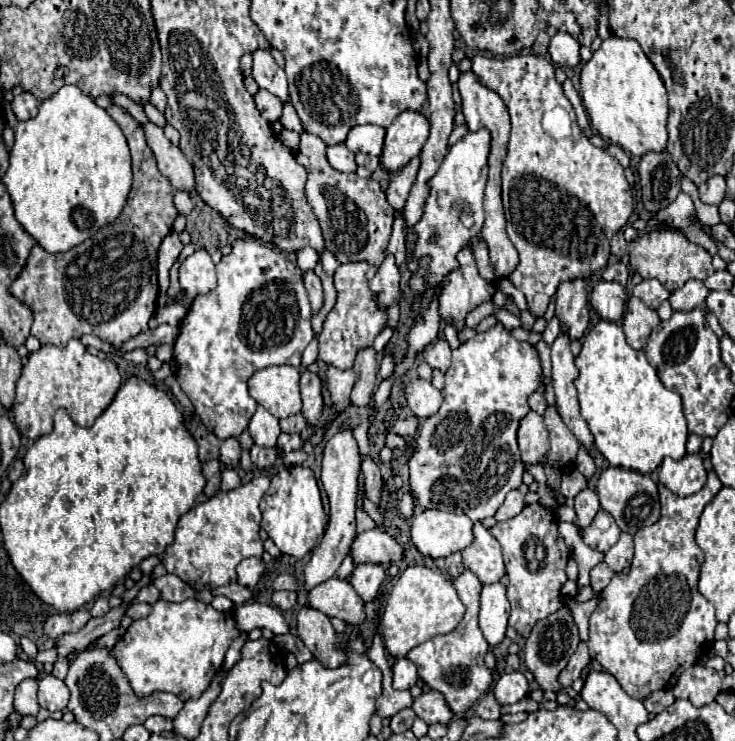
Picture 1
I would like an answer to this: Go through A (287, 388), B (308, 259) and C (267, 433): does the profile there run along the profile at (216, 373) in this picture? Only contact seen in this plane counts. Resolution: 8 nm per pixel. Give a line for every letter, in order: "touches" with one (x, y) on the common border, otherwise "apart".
A: touches (262, 369)
B: touches (297, 266)
C: touches (251, 416)

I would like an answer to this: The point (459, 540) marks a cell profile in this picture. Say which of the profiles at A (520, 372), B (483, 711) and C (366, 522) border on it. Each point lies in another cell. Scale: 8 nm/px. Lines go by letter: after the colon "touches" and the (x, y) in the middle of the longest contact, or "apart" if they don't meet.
A: touches (448, 511)
B: apart
C: apart

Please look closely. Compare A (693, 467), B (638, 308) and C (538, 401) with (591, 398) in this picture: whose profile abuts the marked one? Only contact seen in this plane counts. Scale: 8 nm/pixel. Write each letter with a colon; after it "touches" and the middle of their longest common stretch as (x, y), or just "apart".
A: touches (670, 457)
B: touches (625, 338)
C: apart

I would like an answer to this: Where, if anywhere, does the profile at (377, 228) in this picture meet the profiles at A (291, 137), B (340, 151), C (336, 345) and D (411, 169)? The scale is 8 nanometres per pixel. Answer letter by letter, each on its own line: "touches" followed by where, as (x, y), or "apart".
A: touches (299, 142)
B: touches (334, 167)
C: touches (360, 261)
D: touches (389, 202)

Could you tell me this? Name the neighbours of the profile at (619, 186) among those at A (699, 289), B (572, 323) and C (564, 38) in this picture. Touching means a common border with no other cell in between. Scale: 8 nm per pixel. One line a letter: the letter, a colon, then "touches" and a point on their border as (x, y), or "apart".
A: apart
B: touches (566, 281)
C: touches (551, 60)

